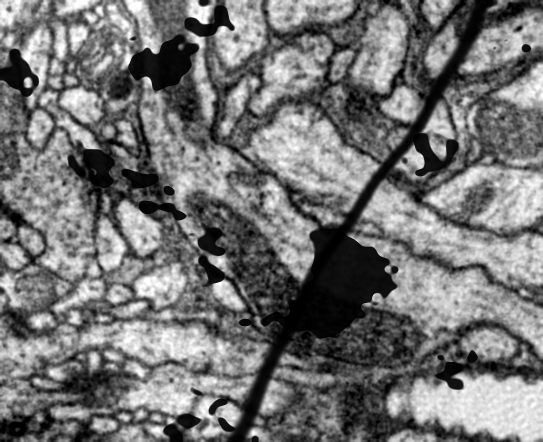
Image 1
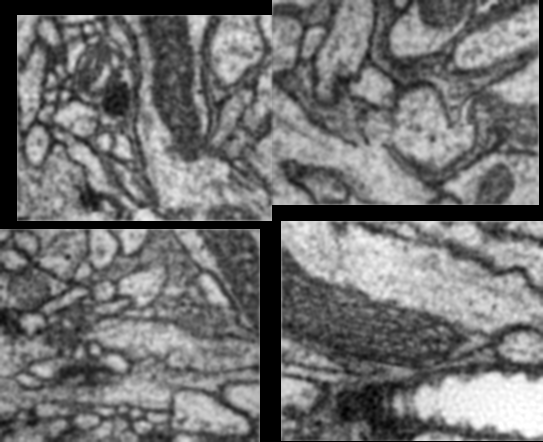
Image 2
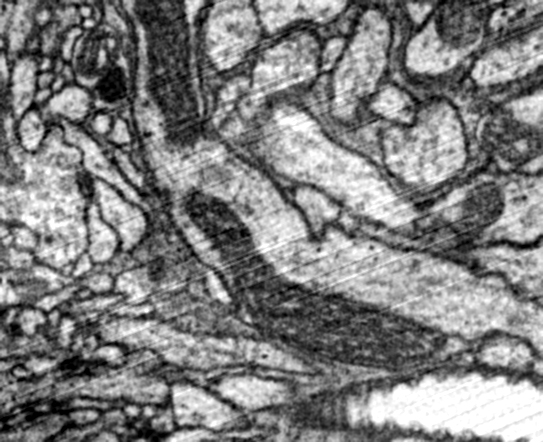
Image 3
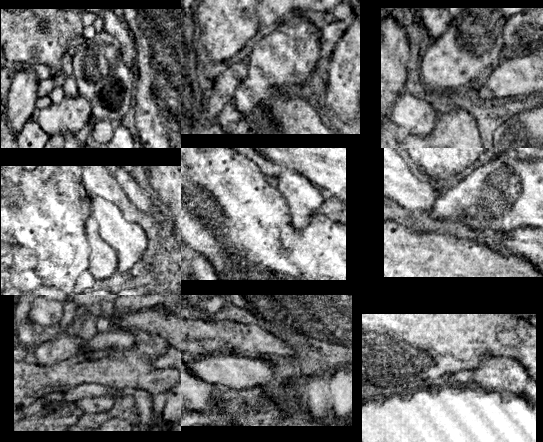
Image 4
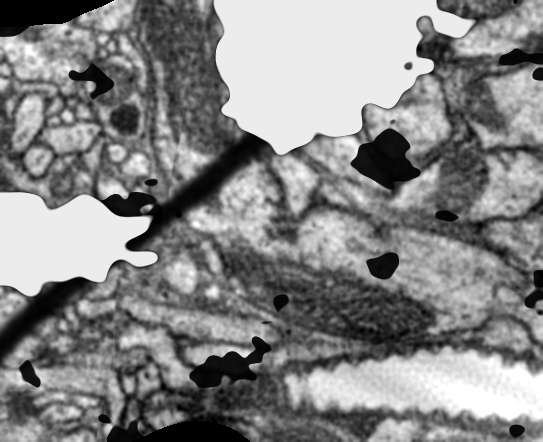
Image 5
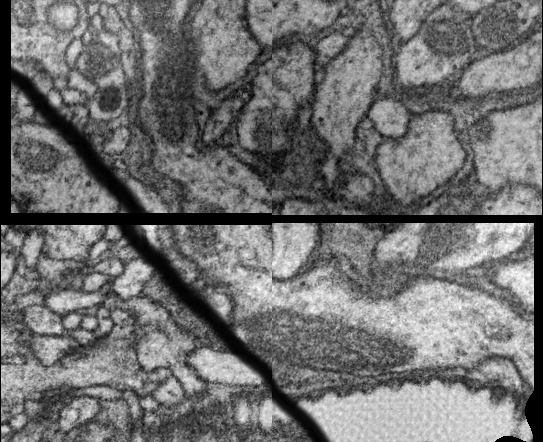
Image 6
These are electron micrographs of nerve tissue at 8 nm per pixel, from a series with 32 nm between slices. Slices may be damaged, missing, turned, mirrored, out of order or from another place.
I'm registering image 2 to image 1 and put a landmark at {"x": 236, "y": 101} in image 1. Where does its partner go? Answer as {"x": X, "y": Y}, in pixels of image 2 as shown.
{"x": 230, "y": 113}

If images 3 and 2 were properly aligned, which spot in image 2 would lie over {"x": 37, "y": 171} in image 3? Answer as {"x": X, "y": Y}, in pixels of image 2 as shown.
{"x": 41, "y": 188}

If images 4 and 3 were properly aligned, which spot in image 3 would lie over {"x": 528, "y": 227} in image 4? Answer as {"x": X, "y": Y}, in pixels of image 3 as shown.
{"x": 507, "y": 245}

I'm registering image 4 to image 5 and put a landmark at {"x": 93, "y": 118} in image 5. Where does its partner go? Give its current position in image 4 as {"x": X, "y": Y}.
{"x": 82, "y": 98}

